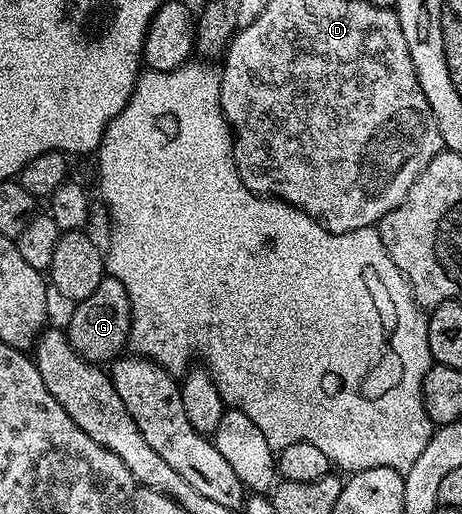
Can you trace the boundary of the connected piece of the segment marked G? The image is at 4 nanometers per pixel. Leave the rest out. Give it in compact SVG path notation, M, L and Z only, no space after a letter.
M107 274L100 285L96 285L96 293L86 300L75 302L72 309L74 312L70 315L70 324L65 324L64 330L72 349L76 349L80 357L89 363L106 365L125 352L122 350L131 342L130 302L128 292L124 290L124 285L120 285L120 281L116 281L116 277Z

